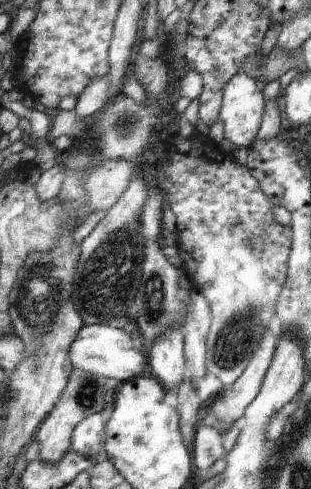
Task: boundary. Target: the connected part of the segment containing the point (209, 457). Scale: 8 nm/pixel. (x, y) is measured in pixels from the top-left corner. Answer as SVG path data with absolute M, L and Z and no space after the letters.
M198 425L192 436L192 458L194 466L199 470L210 468L216 460L225 458L222 447L222 434L213 427L202 427Z

